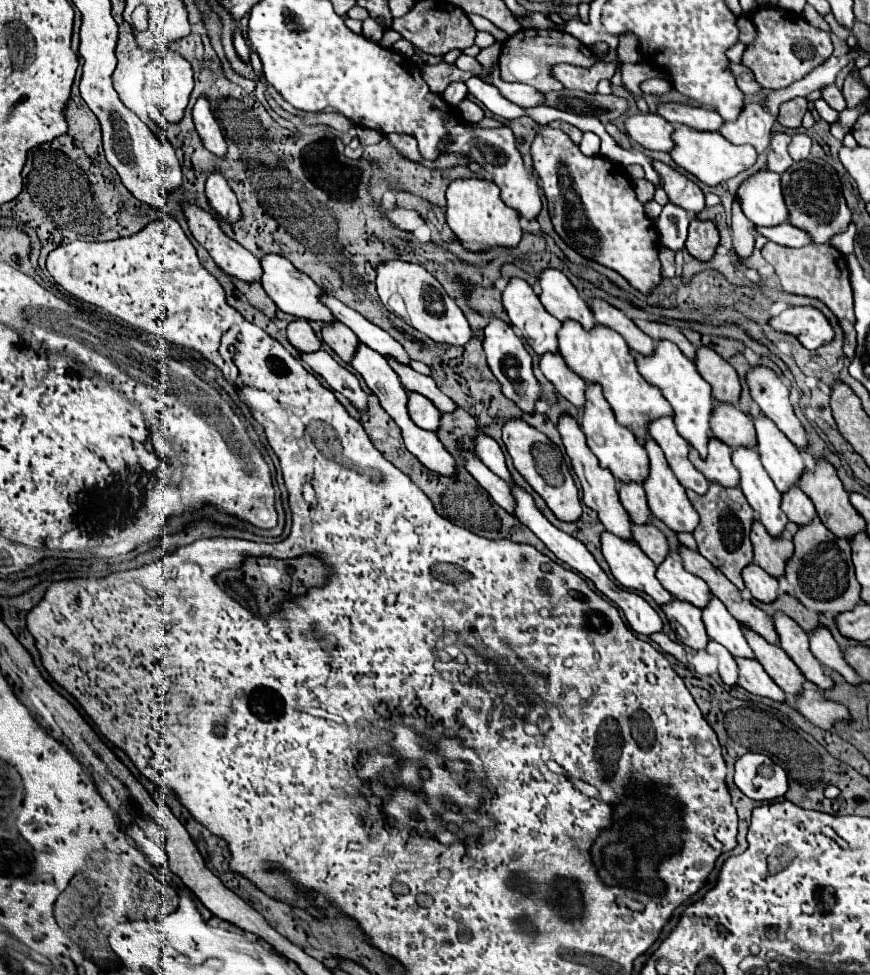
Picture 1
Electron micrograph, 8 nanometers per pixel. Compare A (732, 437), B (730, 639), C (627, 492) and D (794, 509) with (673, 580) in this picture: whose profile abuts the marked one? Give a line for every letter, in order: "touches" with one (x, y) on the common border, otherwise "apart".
A: apart
B: touches (707, 601)
C: apart
D: apart

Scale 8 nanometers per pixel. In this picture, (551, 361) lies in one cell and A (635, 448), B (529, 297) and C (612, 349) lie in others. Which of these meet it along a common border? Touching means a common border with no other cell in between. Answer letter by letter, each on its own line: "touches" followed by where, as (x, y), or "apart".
A: touches (584, 395)
B: touches (548, 351)
C: touches (571, 367)

